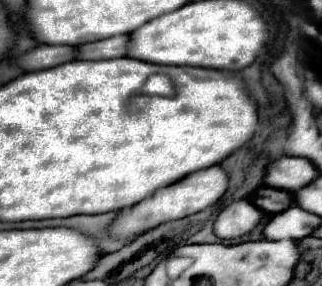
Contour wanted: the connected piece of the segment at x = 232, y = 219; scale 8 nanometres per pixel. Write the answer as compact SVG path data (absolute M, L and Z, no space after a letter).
M236 201L220 211L214 233L220 239L236 239L250 233L262 221L262 211L252 201Z

